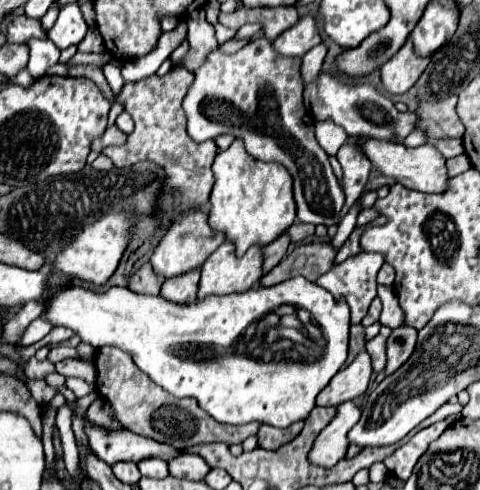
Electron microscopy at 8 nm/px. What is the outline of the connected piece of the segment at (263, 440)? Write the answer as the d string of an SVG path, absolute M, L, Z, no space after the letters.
M303 421L293 423L287 429L277 429L277 427L267 427L261 425L257 431L257 439L259 439L259 447L267 449L267 451L277 451L279 447L283 447L285 443L289 443L291 439L295 439L303 429Z

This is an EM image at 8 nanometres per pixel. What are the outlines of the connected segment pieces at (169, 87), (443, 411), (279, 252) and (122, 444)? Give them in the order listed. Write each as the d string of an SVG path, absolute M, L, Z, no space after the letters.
M179 67L163 77L151 75L135 83L125 83L117 101L123 103L125 111L133 117L135 131L121 147L105 147L101 151L113 163L137 163L149 159L167 171L167 181L157 201L163 227L169 227L175 215L179 215L181 211L189 211L191 207L205 207L209 203L209 193L215 183L211 171L213 159L217 155L215 141L195 143L187 135L187 117L181 103L183 95L187 95L191 79L195 79L193 71Z
M445 403L439 411L435 411L431 417L427 417L421 425L423 425L423 427L429 427L429 425L433 425L433 423L437 423L437 421L449 417L449 415L457 415L461 409L463 409L463 407L461 407L459 403L455 403L455 405L453 405L453 403Z
M283 231L283 235L279 235L273 243L269 243L263 251L265 251L265 263L263 263L263 273L265 271L271 271L271 267L275 267L281 259L283 259L283 255L287 253L287 247L289 247L289 243L291 243L291 239L289 239L289 235L287 235L287 231Z
M87 421L85 427L87 427L87 437L91 439L93 455L105 461L109 467L119 461L137 463L139 459L147 459L155 455L159 455L161 459L173 459L179 455L177 449L155 443L153 439L147 437L139 437L129 429L115 431L115 435L103 435L103 431L95 431L95 427L91 427Z

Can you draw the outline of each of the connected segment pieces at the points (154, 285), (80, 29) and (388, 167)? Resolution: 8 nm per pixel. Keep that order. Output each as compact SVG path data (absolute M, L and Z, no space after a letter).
M143 265L129 283L129 289L135 293L147 293L147 295L159 295L159 289L163 285L165 277L157 275L151 265Z
M71 3L59 11L55 27L47 33L47 37L59 47L67 49L71 45L79 45L87 33L87 23L81 15L77 3Z
M369 139L363 143L363 151L369 155L369 159L377 171L381 171L387 177L397 179L407 189L415 189L415 191L423 191L423 193L443 193L449 189L445 157L433 145L421 145L415 149L407 149L401 143Z

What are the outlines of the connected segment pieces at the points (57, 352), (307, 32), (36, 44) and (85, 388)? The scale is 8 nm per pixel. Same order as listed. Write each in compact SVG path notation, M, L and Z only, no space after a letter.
M57 345L57 347L53 347L49 351L49 357L47 359L51 363L57 363L57 361L63 361L63 359L71 359L71 357L77 357L77 351L75 349L71 349L67 345Z
M305 15L291 29L283 31L273 41L273 47L277 53L287 57L303 57L311 47L319 43L321 43L321 33L317 29L317 21L313 15Z
M29 39L27 47L29 47L27 69L35 77L41 77L51 65L55 65L59 61L59 49L53 47L49 39Z
M65 379L65 387L69 387L77 397L85 397L95 389L91 383L81 381L81 379Z

